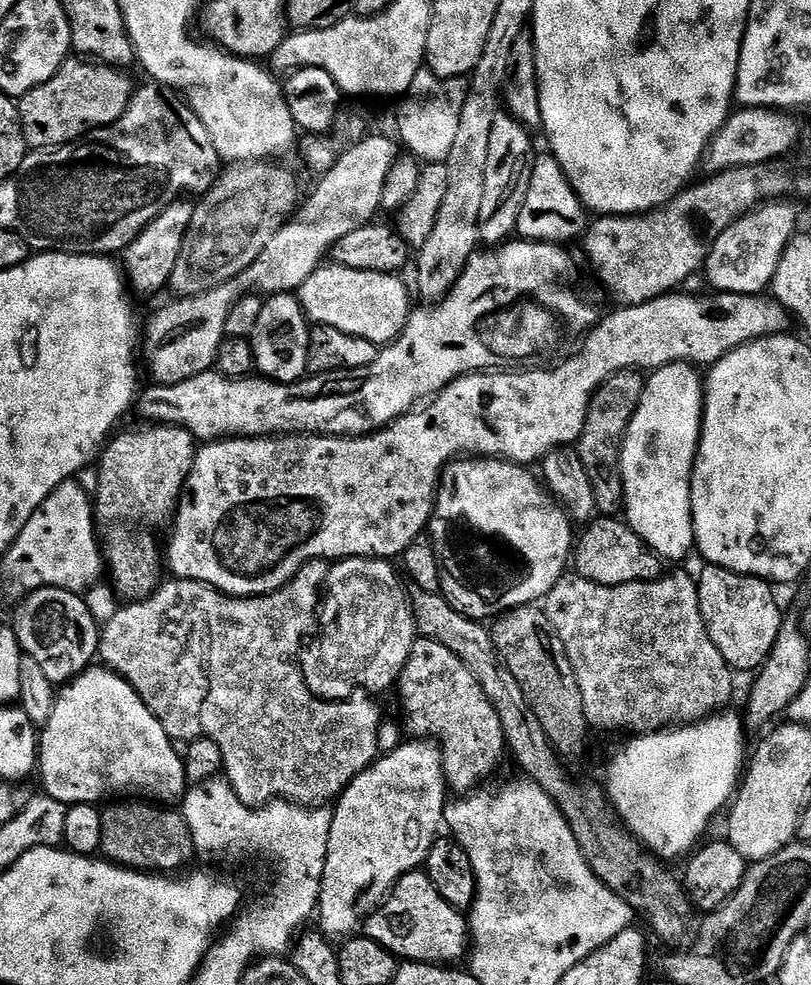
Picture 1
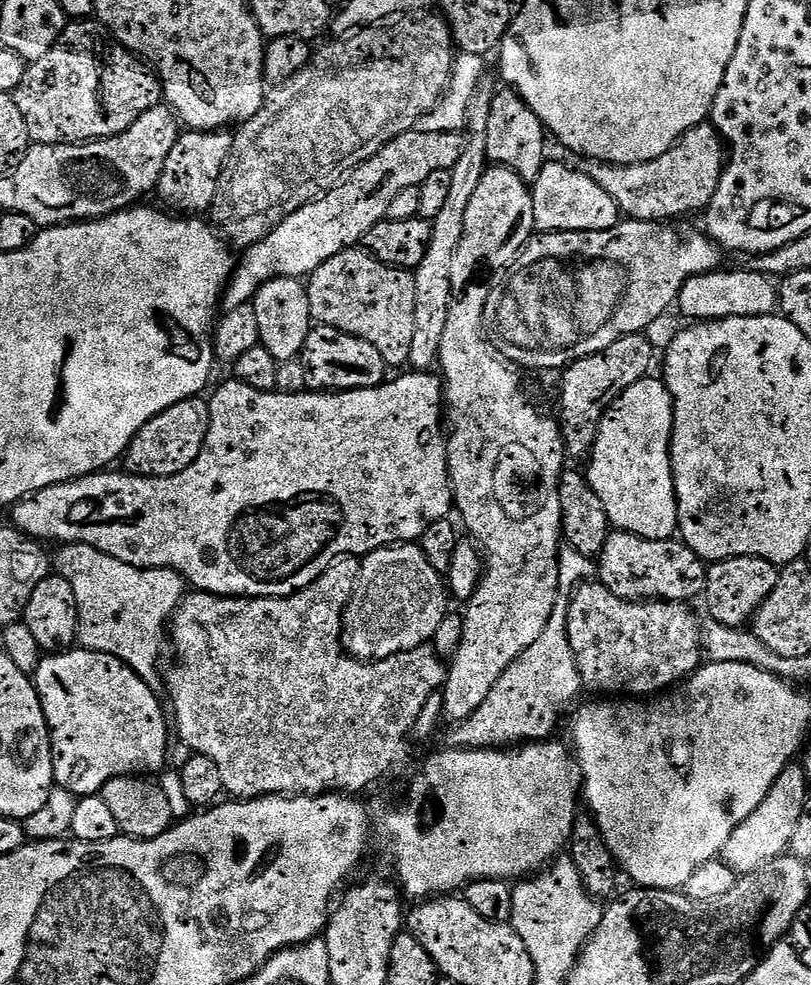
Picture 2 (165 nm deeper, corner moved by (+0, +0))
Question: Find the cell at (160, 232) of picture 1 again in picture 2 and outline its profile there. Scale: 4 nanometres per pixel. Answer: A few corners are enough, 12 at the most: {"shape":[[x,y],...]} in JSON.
{"shape":[[228,130],[181,131],[154,189],[169,213],[211,209]]}

